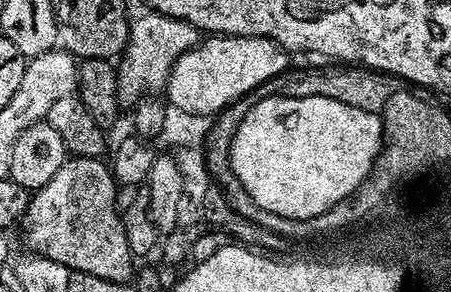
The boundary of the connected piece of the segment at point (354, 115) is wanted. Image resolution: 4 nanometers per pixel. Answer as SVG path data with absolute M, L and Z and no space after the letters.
M270 95L266 99L254 104L234 132L232 142L229 143L229 164L233 169L234 176L241 181L246 194L258 208L266 212L274 212L278 216L293 218L296 221L306 221L327 213L332 206L345 201L356 193L356 189L362 184L364 178L372 170L372 165L380 155L381 147L384 145L384 126L379 113L363 111L362 108L351 107L350 104L342 103L339 100L327 98L326 96L302 96L301 98L288 98L286 95Z

